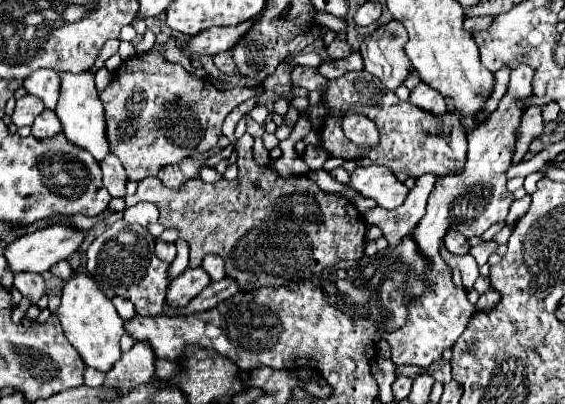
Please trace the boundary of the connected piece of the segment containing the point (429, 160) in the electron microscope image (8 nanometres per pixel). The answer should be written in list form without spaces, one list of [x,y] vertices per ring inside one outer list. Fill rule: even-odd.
[[[295,66],[291,72],[293,84],[309,90],[317,90],[321,86],[329,86],[329,90],[323,96],[323,102],[331,110],[331,116],[325,120],[325,126],[321,128],[321,144],[325,150],[329,150],[333,156],[339,156],[343,160],[351,158],[371,158],[373,164],[387,166],[401,182],[407,178],[419,178],[427,172],[433,172],[437,176],[445,176],[451,172],[459,172],[465,166],[465,154],[467,154],[467,132],[463,124],[459,122],[457,114],[443,114],[433,116],[429,112],[423,112],[421,108],[413,106],[411,102],[401,102],[393,96],[391,90],[385,90],[373,74],[361,70],[361,72],[345,72],[341,78],[327,82],[321,78],[317,68],[309,66]],[[347,110],[357,110],[359,114],[365,114],[369,120],[373,120],[379,128],[379,144],[361,150],[343,150],[343,130],[341,130],[341,114]]]

